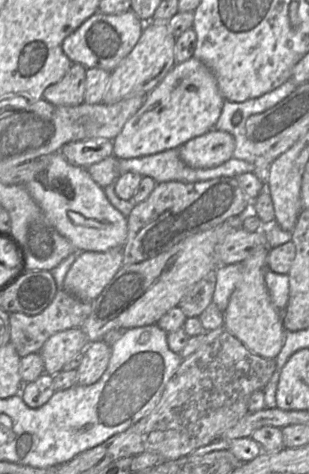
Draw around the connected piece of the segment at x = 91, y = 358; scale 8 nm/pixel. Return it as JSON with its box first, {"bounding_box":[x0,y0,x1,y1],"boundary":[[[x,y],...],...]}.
{"bounding_box":[77,340,112,386],"boundary":[[[103,340],[89,343],[83,351],[83,359],[77,369],[77,385],[89,386],[96,383],[109,364],[112,348]]]}

